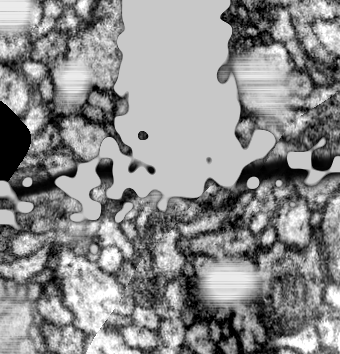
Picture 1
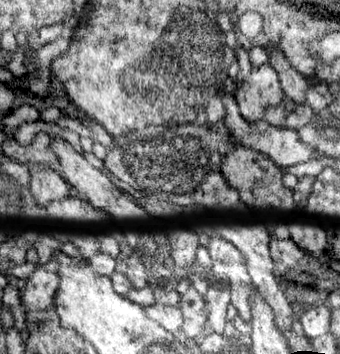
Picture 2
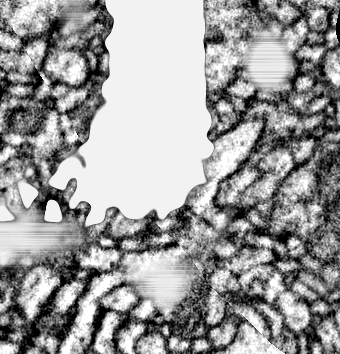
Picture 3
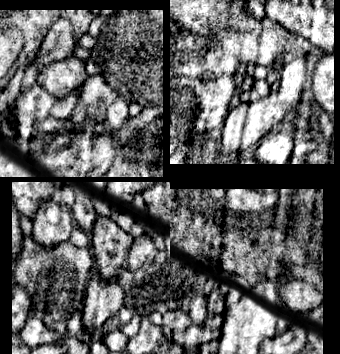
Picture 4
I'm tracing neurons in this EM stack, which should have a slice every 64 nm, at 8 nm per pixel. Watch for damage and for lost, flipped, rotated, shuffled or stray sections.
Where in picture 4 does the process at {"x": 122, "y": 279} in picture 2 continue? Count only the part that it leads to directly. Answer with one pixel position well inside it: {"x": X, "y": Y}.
{"x": 216, "y": 306}

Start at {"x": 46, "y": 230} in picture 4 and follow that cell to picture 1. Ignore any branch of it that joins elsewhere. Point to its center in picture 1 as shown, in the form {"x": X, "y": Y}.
{"x": 292, "y": 218}

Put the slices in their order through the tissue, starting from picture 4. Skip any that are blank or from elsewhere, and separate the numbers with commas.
4, 1, 2, 3

